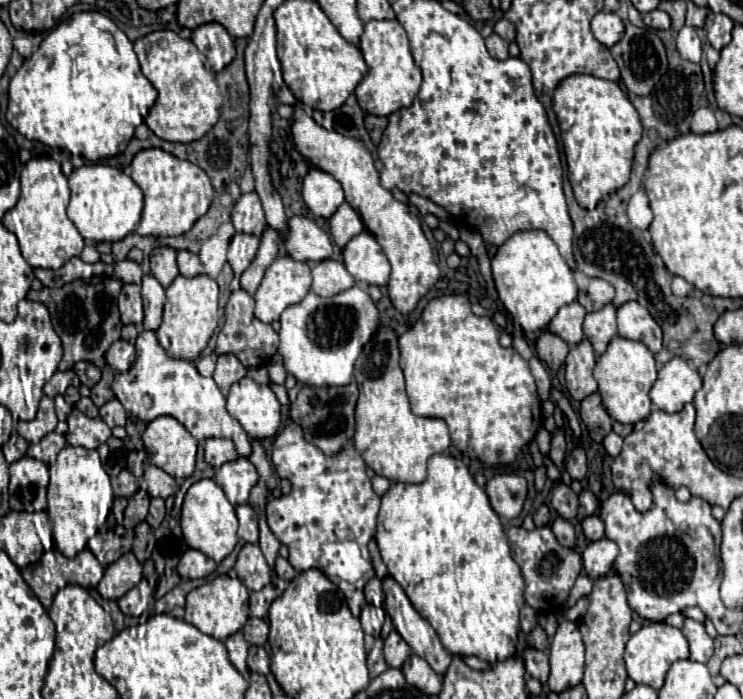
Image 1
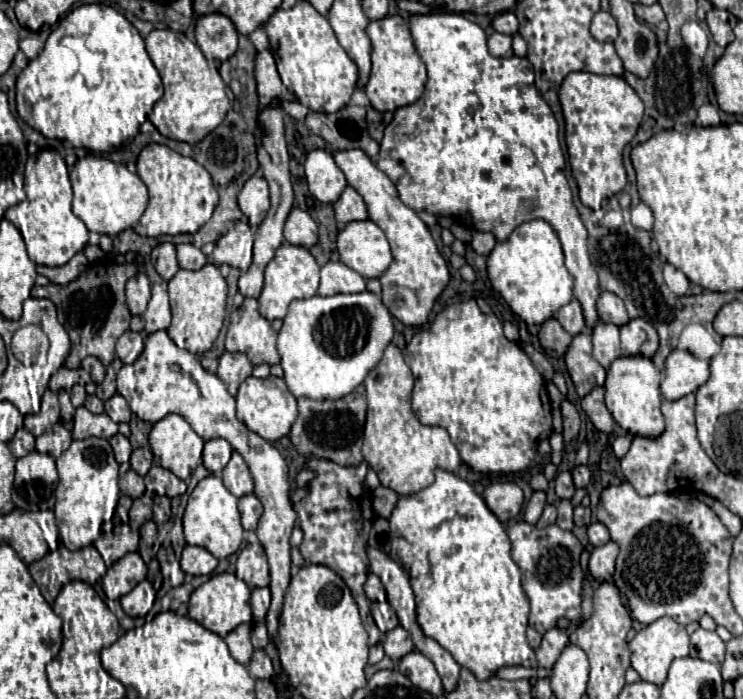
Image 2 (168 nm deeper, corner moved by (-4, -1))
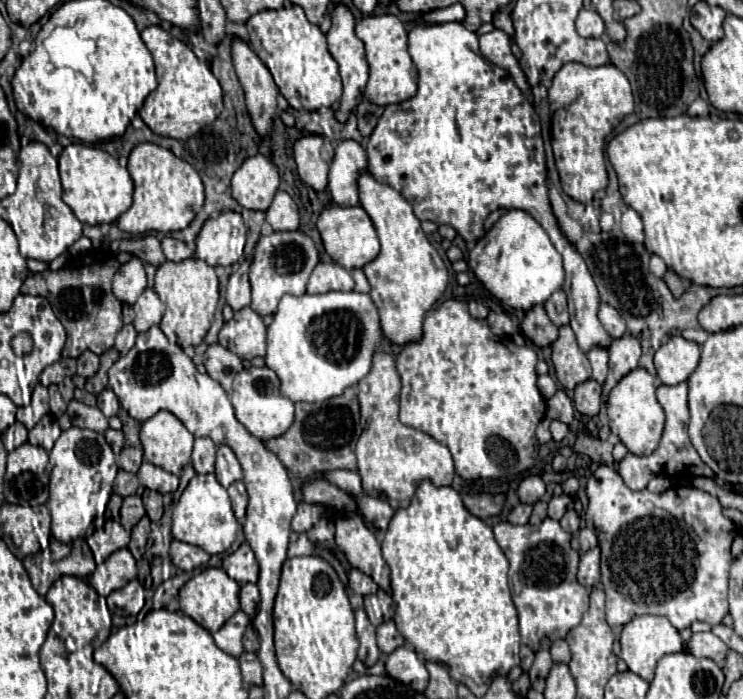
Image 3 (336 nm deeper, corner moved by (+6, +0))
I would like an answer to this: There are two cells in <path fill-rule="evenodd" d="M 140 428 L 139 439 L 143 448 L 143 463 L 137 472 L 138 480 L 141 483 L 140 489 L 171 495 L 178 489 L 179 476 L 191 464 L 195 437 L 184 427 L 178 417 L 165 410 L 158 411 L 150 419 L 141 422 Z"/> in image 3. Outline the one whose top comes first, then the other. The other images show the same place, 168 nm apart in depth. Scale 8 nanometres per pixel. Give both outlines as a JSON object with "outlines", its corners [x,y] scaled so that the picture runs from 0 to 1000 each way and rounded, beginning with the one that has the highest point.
{"outlines":[[[[213,588],[210,594],[190,604],[188,637],[192,661],[211,665],[242,681],[257,664],[262,625],[229,588]]],[[[192,661],[184,675],[186,687],[190,691],[188,700],[211,702],[219,708],[230,708],[240,700],[241,681],[226,677],[205,662]]]]}

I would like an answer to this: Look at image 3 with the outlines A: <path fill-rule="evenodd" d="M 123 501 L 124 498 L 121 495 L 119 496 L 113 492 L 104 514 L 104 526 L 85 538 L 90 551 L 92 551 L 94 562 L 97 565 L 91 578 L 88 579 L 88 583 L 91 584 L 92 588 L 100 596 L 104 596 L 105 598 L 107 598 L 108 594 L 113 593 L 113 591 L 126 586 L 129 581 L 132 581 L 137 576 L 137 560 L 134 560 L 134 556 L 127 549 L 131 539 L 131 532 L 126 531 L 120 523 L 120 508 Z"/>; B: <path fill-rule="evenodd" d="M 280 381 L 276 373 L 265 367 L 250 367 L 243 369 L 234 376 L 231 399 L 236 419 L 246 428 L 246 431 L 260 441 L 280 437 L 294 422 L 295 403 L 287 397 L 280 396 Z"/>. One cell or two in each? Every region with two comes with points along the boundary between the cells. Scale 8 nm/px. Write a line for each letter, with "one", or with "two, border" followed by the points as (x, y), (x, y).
A: two, border (126, 548), (118, 548), (97, 566)
B: one

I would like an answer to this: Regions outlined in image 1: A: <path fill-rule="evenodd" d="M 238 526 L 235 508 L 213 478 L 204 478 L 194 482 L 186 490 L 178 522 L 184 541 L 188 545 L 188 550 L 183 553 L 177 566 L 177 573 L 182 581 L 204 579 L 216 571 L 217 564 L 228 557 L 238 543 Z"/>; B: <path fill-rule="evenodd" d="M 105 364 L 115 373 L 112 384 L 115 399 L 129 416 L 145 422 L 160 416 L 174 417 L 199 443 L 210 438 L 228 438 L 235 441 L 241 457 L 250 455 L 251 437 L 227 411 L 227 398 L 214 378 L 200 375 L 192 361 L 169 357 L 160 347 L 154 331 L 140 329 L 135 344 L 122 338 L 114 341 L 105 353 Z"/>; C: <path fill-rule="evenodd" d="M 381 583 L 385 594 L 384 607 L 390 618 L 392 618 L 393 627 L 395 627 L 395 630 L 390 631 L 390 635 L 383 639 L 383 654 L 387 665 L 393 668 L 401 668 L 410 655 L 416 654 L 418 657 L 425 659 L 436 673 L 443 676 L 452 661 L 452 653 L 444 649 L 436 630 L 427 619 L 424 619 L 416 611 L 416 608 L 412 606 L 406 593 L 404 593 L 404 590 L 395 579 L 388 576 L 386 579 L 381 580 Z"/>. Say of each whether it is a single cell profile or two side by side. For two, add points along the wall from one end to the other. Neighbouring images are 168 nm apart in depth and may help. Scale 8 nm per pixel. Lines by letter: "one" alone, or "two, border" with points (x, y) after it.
A: two, border (188, 548), (195, 548), (203, 552), (217, 563)
B: two, border (135, 344), (135, 358), (126, 370), (115, 374)
C: two, border (394, 630), (404, 641), (413, 653)

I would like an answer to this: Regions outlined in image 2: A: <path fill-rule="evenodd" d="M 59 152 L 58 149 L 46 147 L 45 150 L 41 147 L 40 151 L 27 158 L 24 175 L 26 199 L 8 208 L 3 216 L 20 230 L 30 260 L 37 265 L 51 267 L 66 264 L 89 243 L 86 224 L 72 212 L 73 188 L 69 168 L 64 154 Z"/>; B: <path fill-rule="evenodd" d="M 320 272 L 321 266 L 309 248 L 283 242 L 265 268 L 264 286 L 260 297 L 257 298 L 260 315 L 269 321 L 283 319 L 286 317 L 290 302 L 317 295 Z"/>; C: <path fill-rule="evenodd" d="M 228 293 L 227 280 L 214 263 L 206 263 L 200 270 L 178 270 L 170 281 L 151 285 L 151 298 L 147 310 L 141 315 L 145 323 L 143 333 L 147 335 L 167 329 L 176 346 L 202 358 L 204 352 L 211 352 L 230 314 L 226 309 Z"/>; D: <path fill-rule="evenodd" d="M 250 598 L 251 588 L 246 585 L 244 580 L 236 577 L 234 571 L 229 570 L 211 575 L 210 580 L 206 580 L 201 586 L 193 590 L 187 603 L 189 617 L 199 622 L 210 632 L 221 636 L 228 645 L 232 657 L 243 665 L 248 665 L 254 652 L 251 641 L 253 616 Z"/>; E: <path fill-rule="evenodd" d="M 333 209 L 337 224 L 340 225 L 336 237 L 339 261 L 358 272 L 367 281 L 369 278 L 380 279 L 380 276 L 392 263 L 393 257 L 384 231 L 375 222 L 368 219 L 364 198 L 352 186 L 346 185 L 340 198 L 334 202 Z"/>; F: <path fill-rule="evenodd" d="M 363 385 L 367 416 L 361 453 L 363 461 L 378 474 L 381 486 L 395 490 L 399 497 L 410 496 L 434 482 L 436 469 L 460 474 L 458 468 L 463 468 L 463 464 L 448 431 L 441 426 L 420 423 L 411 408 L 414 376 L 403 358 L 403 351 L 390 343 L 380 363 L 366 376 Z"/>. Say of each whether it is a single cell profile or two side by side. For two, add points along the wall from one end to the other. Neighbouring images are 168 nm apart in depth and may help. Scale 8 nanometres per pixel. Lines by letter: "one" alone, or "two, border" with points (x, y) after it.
A: one
B: one
C: two, border (166, 282), (171, 314), (167, 329)
D: two, border (252, 622), (244, 622), (237, 625), (223, 639)
E: two, border (367, 219), (348, 221), (340, 226)
F: one

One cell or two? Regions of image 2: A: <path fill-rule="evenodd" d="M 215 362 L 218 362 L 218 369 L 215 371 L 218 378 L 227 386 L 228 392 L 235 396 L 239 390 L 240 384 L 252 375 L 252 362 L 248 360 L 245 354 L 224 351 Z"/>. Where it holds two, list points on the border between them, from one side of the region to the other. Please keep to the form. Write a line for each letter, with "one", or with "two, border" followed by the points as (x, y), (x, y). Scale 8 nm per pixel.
A: one

